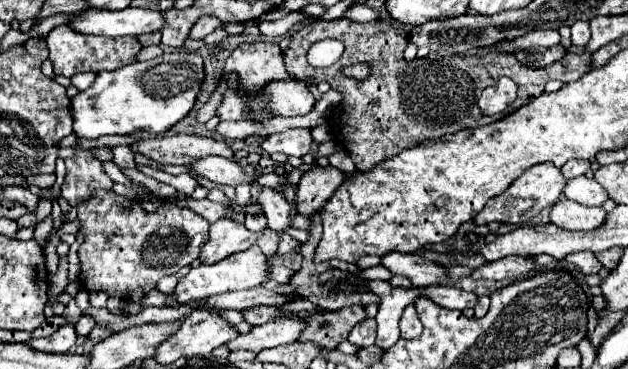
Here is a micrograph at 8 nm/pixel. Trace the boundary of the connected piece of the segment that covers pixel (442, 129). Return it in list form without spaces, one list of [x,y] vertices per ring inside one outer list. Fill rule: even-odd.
[[[339,18],[339,20],[315,20],[307,26],[303,26],[299,32],[295,32],[291,36],[291,44],[285,50],[285,66],[287,72],[295,78],[309,78],[315,84],[319,82],[329,82],[331,88],[341,90],[343,92],[343,102],[339,104],[339,108],[331,114],[333,122],[329,122],[329,126],[333,128],[333,136],[335,140],[345,148],[345,152],[351,156],[351,160],[355,162],[357,170],[371,170],[377,162],[391,158],[395,154],[399,154],[405,148],[411,148],[423,140],[431,140],[431,138],[441,138],[445,134],[453,134],[461,128],[475,128],[475,126],[483,126],[489,122],[495,122],[497,116],[485,116],[479,112],[477,106],[477,98],[481,96],[481,92],[487,86],[495,86],[497,80],[501,76],[509,76],[513,82],[517,82],[519,86],[519,96],[515,100],[515,108],[521,108],[523,104],[527,104],[529,100],[537,98],[539,94],[543,94],[545,82],[547,80],[561,80],[561,82],[573,82],[579,80],[583,74],[587,74],[591,70],[591,52],[583,52],[583,54],[565,54],[565,58],[561,58],[555,64],[549,64],[545,68],[527,68],[523,64],[517,62],[517,58],[513,54],[499,54],[499,52],[485,52],[485,50],[473,50],[473,52],[465,52],[465,54],[437,54],[437,52],[429,52],[429,60],[433,60],[433,64],[421,64],[419,58],[415,58],[415,62],[405,62],[403,58],[403,50],[405,50],[405,30],[401,26],[391,26],[387,22],[381,20],[373,20],[373,22],[353,22],[347,18]],[[325,38],[337,38],[345,44],[345,52],[343,58],[339,58],[333,66],[329,68],[311,68],[307,64],[307,50],[315,44],[315,40],[325,40]],[[353,64],[369,64],[371,74],[367,80],[353,80],[347,78],[341,70],[345,66],[353,66]]]

